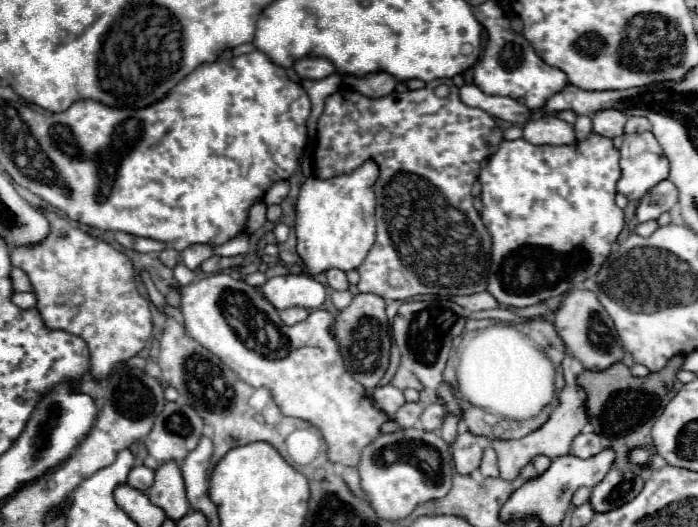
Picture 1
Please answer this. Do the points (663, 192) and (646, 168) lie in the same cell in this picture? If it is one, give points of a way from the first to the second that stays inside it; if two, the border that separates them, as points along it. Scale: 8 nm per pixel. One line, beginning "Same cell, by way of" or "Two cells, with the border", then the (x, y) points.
Two cells, with the border (636, 204), (640, 202), (640, 199), (644, 198), (644, 195), (648, 194), (648, 191), (651, 191), (658, 183), (668, 178)

